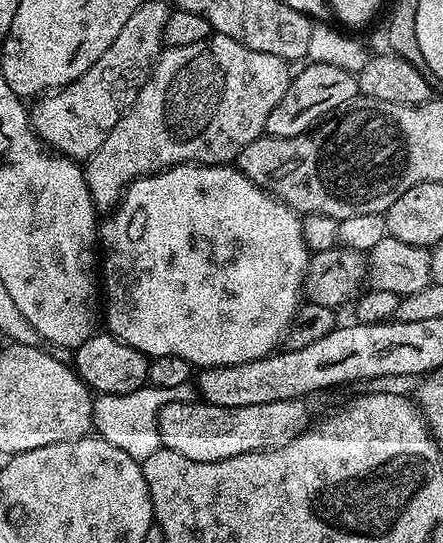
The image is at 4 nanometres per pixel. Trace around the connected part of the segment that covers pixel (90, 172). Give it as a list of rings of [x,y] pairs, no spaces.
[[[213,34],[202,42],[193,42],[191,46],[165,47],[132,107],[120,117],[102,146],[98,146],[98,150],[83,165],[86,186],[97,209],[115,209],[129,184],[141,176],[163,172],[175,164],[231,165],[243,148],[265,135],[266,118],[270,118],[270,110],[282,102],[288,89],[288,68],[290,64],[287,60],[250,50],[234,42],[234,38],[219,34]]]

